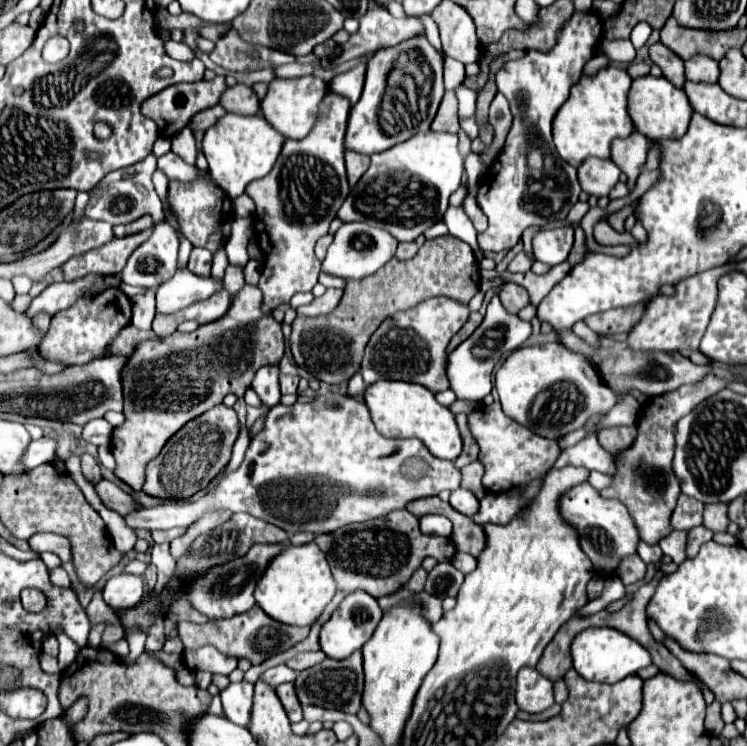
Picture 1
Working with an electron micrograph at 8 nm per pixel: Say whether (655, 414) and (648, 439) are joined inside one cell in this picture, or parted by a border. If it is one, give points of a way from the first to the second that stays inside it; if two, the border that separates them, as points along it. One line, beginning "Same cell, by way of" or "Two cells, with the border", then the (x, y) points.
Same cell, by way of (654, 427)

